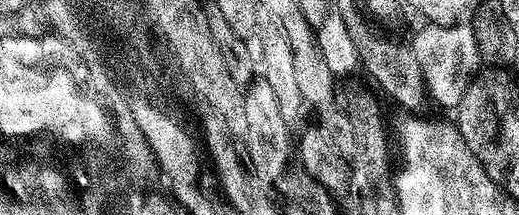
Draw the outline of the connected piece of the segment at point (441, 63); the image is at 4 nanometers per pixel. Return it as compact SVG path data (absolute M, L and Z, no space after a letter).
M466 21L448 26L439 23L422 25L410 41L410 48L418 61L427 92L442 107L456 109L462 100L467 79L479 68L481 59L473 26Z

